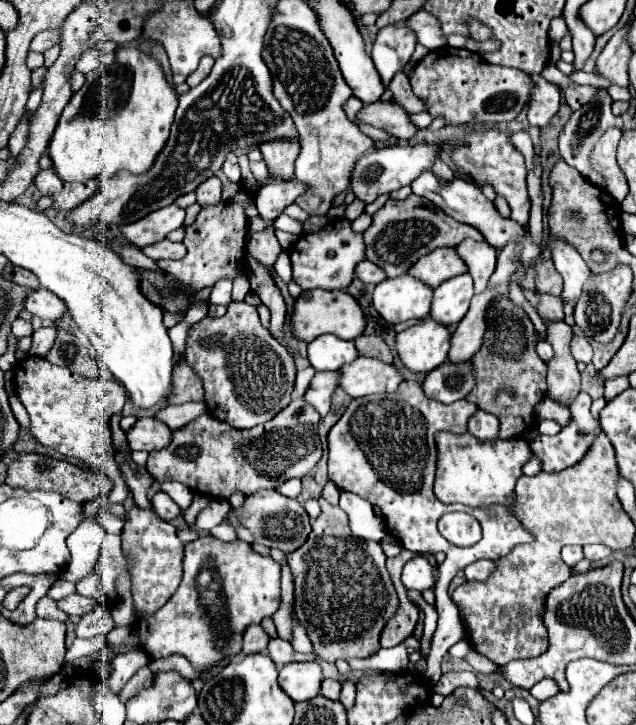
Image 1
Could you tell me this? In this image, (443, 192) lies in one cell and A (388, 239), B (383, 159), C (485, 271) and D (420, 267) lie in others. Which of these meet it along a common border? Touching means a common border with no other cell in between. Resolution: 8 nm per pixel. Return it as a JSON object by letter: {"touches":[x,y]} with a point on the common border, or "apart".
{"A":{"touches":[449,214]},"B":{"touches":[419,174]},"C":{"touches":[490,245]},"D":"apart"}

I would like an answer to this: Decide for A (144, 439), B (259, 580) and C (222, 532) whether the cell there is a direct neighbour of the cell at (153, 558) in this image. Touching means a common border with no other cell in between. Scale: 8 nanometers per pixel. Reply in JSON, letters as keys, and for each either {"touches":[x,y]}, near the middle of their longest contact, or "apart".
{"A":"apart","B":{"touches":[174,591]},"C":"apart"}

